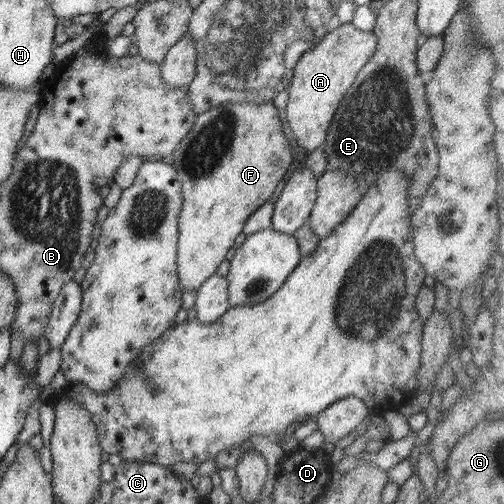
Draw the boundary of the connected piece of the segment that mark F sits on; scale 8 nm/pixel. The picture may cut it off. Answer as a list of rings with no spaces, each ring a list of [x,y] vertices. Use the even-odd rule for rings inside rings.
[[[238,101],[219,104],[197,116],[194,127],[190,130],[190,133],[180,141],[176,150],[170,155],[168,161],[177,172],[178,183],[181,184],[183,194],[183,203],[178,219],[179,235],[177,238],[177,272],[179,285],[182,290],[196,290],[207,278],[210,278],[210,276],[217,272],[217,268],[222,263],[222,260],[226,258],[228,250],[233,247],[234,239],[243,231],[247,218],[272,196],[274,188],[278,186],[278,182],[282,179],[286,179],[288,176],[288,168],[290,168],[290,164],[292,164],[293,152],[290,143],[288,143],[288,139],[282,134],[282,124],[280,124],[278,114],[280,114],[280,118],[283,120],[283,113],[279,112],[276,107],[274,107],[274,103],[270,101],[254,101],[253,103],[250,101]]]

